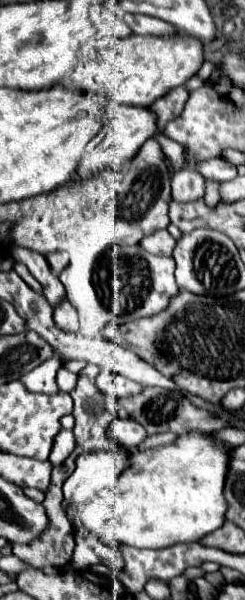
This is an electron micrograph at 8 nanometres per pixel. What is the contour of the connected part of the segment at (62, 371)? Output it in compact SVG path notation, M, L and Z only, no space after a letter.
M60 367L56 375L56 382L59 389L70 393L75 388L77 377L77 374L67 371L64 367Z

